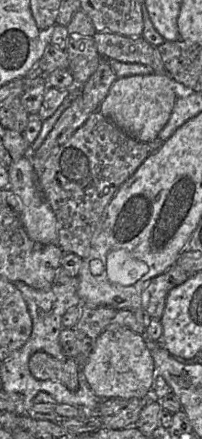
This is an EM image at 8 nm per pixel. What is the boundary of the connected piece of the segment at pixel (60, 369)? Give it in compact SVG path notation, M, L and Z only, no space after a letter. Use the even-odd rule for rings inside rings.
M35 352L29 359L32 376L38 380L53 380L74 392L79 388L79 366L74 359L56 360L45 352Z

